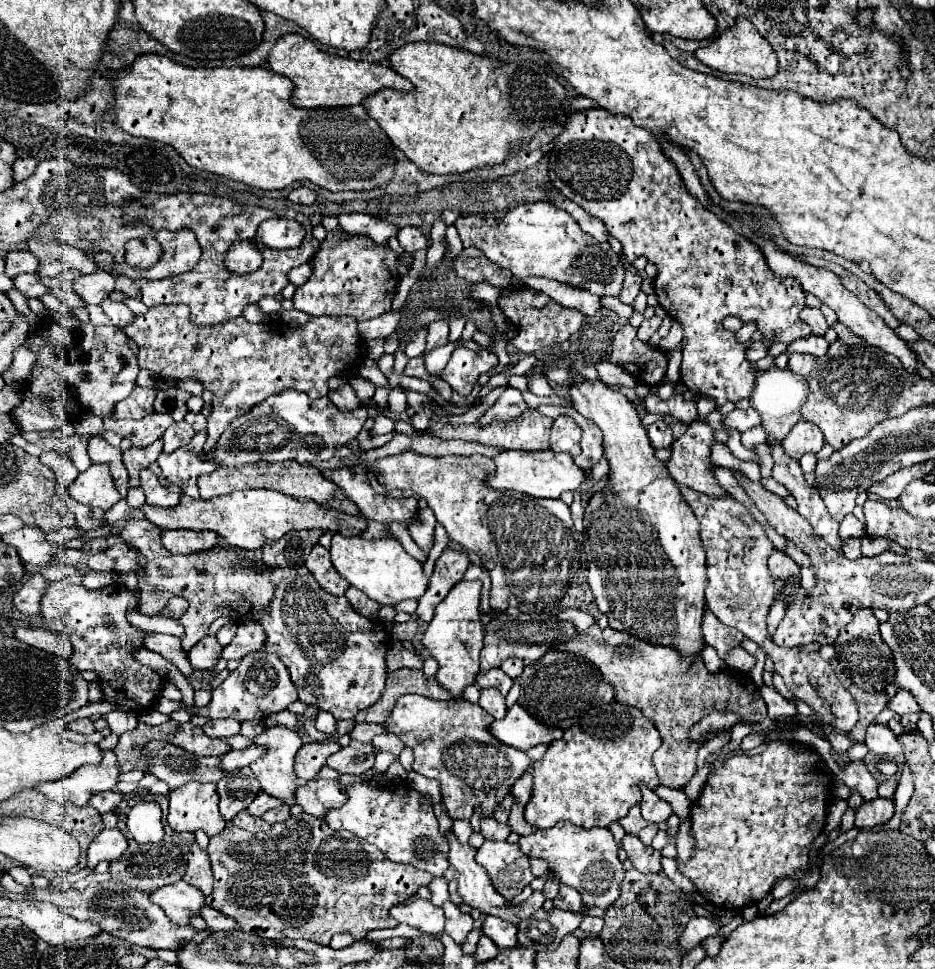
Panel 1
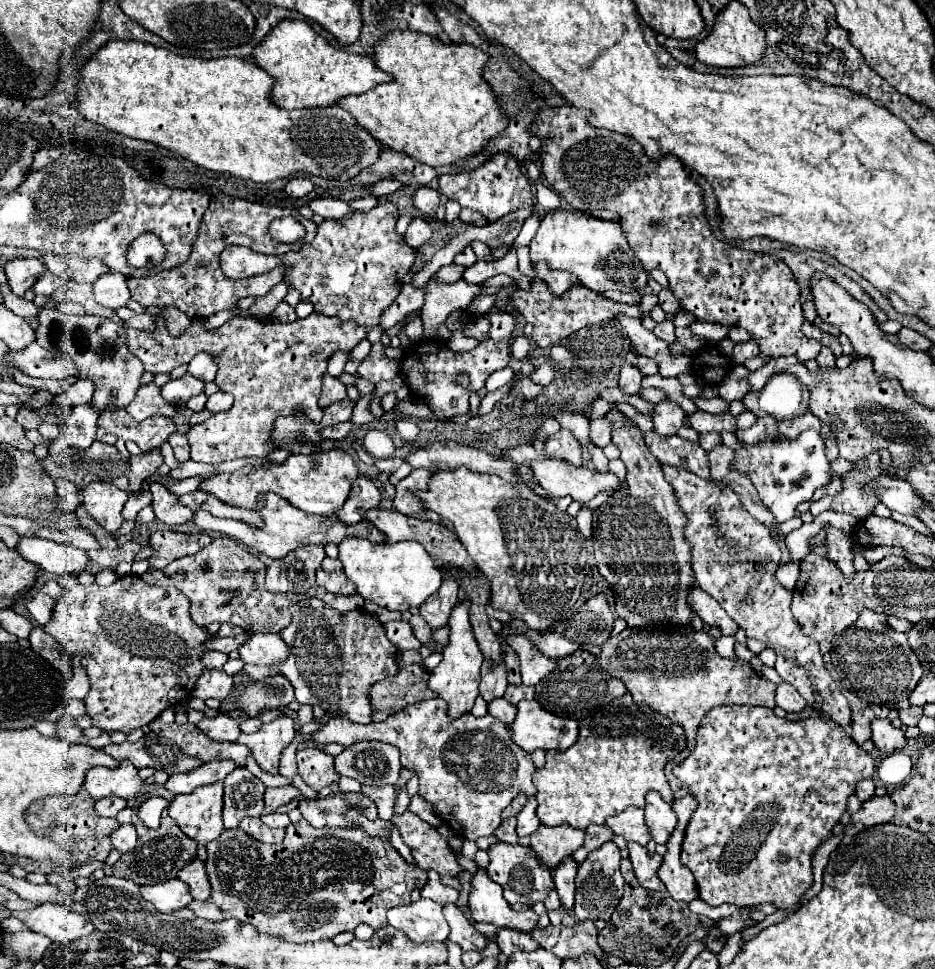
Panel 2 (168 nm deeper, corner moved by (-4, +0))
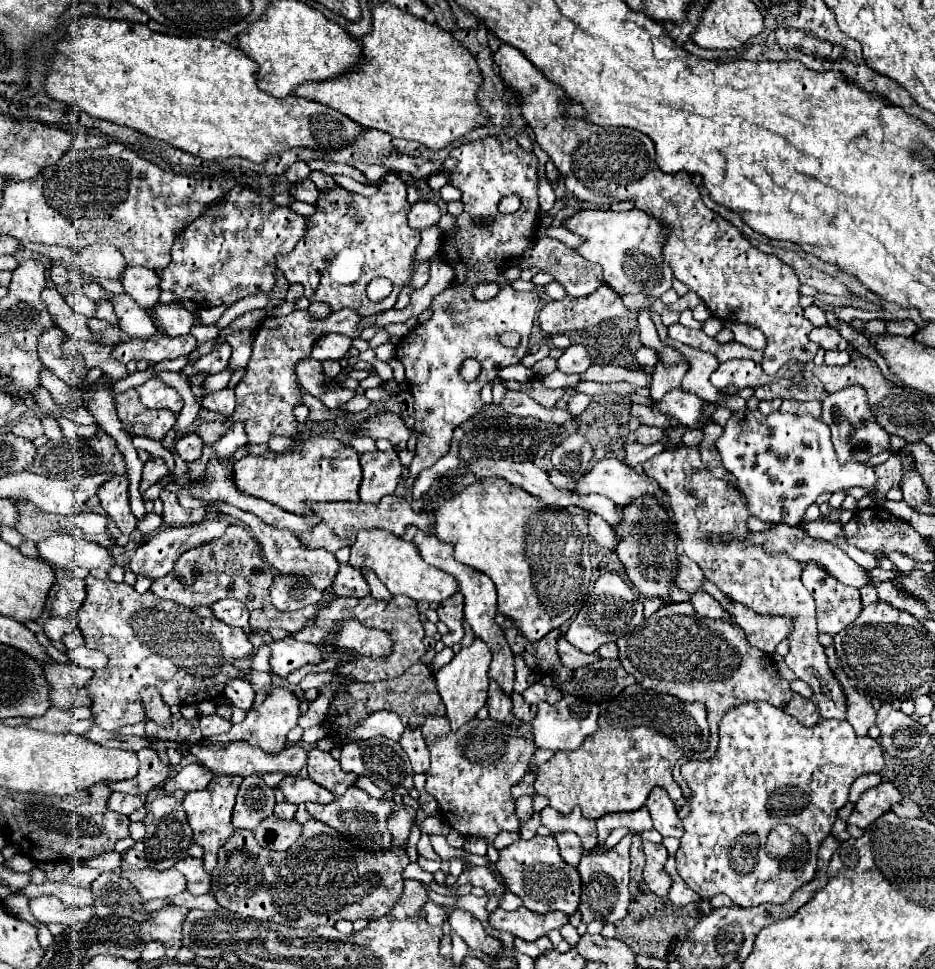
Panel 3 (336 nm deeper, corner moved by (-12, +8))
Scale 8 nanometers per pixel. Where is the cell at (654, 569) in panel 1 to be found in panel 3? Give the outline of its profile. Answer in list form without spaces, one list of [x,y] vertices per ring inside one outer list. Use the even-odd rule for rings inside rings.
[[[652,497],[624,507],[624,521],[616,527],[616,533],[622,537],[616,555],[626,567],[626,575],[632,585],[648,599],[662,597],[664,603],[670,603],[668,589],[676,577],[676,525],[670,519],[670,511],[664,511]]]

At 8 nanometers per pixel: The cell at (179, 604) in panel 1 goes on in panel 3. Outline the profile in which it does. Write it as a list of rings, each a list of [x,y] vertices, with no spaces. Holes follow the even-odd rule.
[[[92,575],[86,577],[88,585],[88,599],[80,611],[74,613],[80,629],[86,637],[86,647],[98,649],[108,655],[108,665],[102,669],[102,675],[94,675],[88,681],[88,691],[92,697],[92,713],[94,723],[106,731],[116,731],[124,725],[134,725],[146,719],[144,705],[138,699],[138,689],[144,685],[154,685],[160,689],[162,699],[166,705],[192,705],[206,699],[216,699],[224,693],[224,685],[228,679],[246,679],[244,671],[234,665],[236,659],[250,661],[252,643],[248,635],[238,629],[222,623],[220,619],[202,619],[192,609],[176,605],[172,601],[158,599],[152,591],[144,595],[136,593],[134,587],[126,583],[112,583],[110,579],[94,579]]]

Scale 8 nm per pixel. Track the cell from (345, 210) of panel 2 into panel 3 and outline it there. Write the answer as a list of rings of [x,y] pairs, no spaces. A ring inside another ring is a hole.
[[[306,179],[304,183],[294,183],[294,185],[288,189],[288,193],[290,193],[292,199],[296,199],[296,201],[306,201],[306,203],[314,203],[314,199],[320,195],[318,187],[316,187],[310,179]]]

